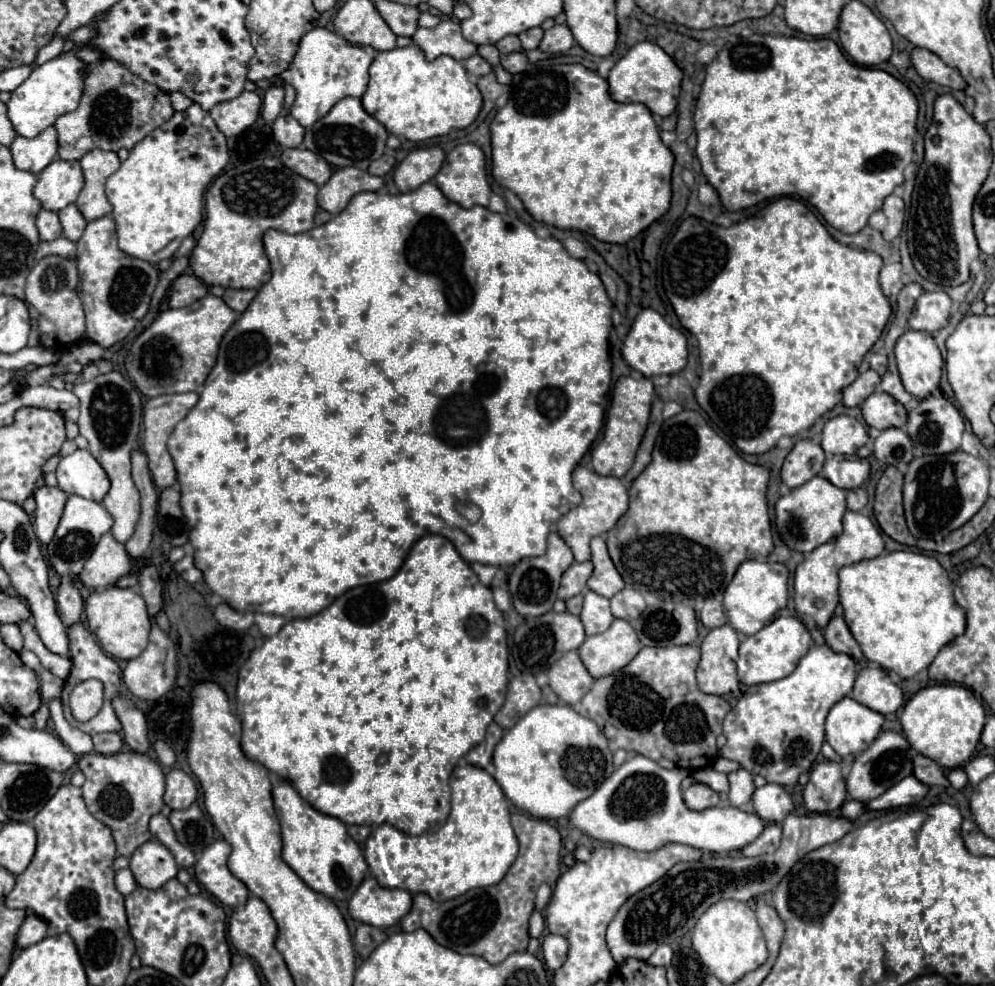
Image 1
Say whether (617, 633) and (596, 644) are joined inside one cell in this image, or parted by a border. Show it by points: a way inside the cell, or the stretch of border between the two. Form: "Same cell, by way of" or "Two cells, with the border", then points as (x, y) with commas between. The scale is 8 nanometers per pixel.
Same cell, by way of (609, 643)

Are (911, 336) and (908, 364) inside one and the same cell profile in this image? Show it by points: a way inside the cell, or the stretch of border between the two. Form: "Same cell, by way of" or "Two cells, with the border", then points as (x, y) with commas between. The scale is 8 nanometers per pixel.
Same cell, by way of (914, 362)

